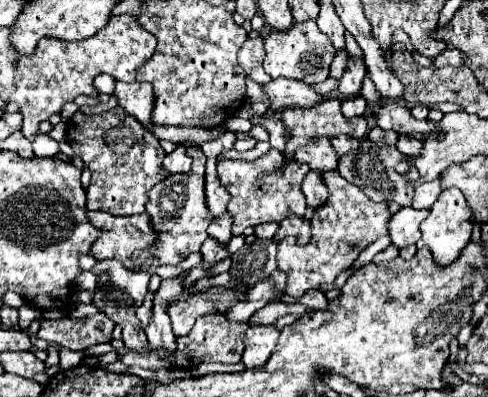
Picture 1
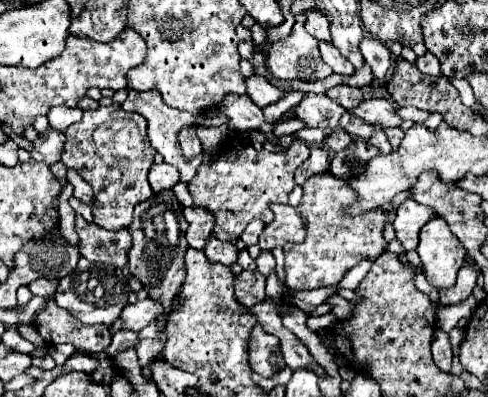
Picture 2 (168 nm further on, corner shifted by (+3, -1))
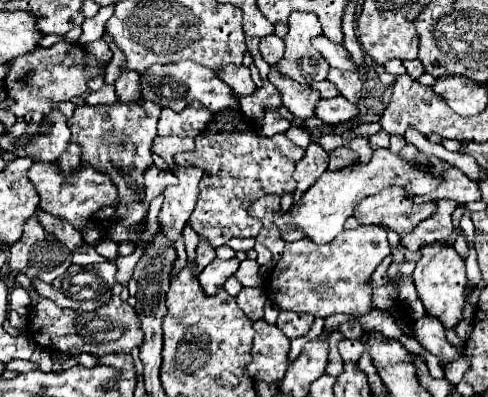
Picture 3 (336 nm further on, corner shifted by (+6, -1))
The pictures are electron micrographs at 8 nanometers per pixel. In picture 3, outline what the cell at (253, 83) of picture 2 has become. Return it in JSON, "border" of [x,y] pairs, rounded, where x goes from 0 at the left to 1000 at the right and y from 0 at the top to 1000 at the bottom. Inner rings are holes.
{"border":[[[461,166],[461,171],[453,171],[453,181],[445,181],[445,191],[465,217],[473,217],[486,242],[510,242],[527,227],[506,166]]]}

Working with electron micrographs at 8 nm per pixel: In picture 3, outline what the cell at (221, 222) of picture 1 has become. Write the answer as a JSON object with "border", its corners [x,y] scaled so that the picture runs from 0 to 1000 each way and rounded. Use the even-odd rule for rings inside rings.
{"border":[[[441,650],[404,700],[408,715],[420,736],[420,746],[441,746],[449,736],[449,725],[465,710],[469,695],[477,695],[490,675],[490,655],[473,650],[473,655],[449,655]]]}

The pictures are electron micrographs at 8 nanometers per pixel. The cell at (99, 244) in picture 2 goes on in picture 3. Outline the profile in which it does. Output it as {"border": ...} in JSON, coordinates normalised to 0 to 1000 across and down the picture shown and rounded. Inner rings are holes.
{"border":[[[80,539],[80,554],[88,564],[88,574],[113,594],[113,605],[121,605],[129,620],[137,620],[141,630],[166,630],[170,620],[170,605],[162,594],[162,584],[137,559],[137,554],[125,554],[117,544],[100,544],[100,539]]]}

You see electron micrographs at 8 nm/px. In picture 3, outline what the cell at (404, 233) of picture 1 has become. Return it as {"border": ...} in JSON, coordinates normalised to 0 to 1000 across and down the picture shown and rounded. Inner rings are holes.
{"border":[[[900,504],[891,534],[867,554],[846,584],[822,594],[822,615],[834,630],[859,630],[871,615],[891,615],[912,605],[928,584],[928,534],[941,514],[928,504]]]}

